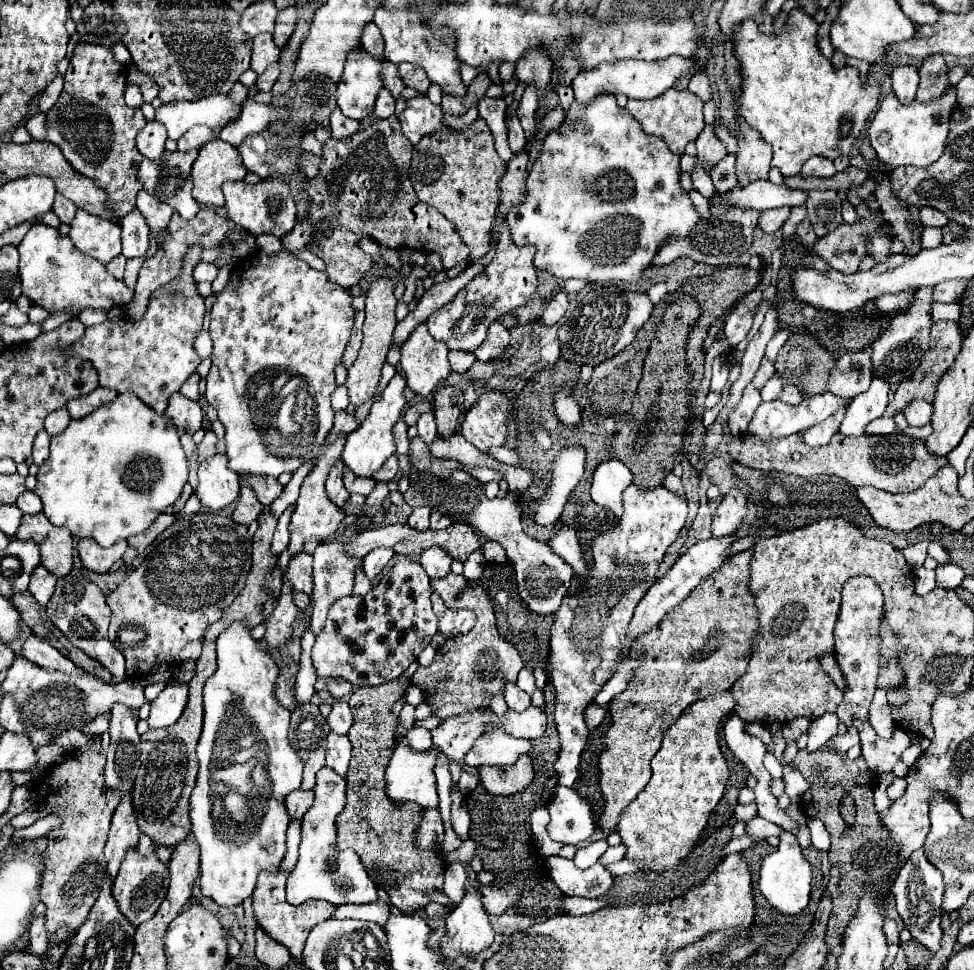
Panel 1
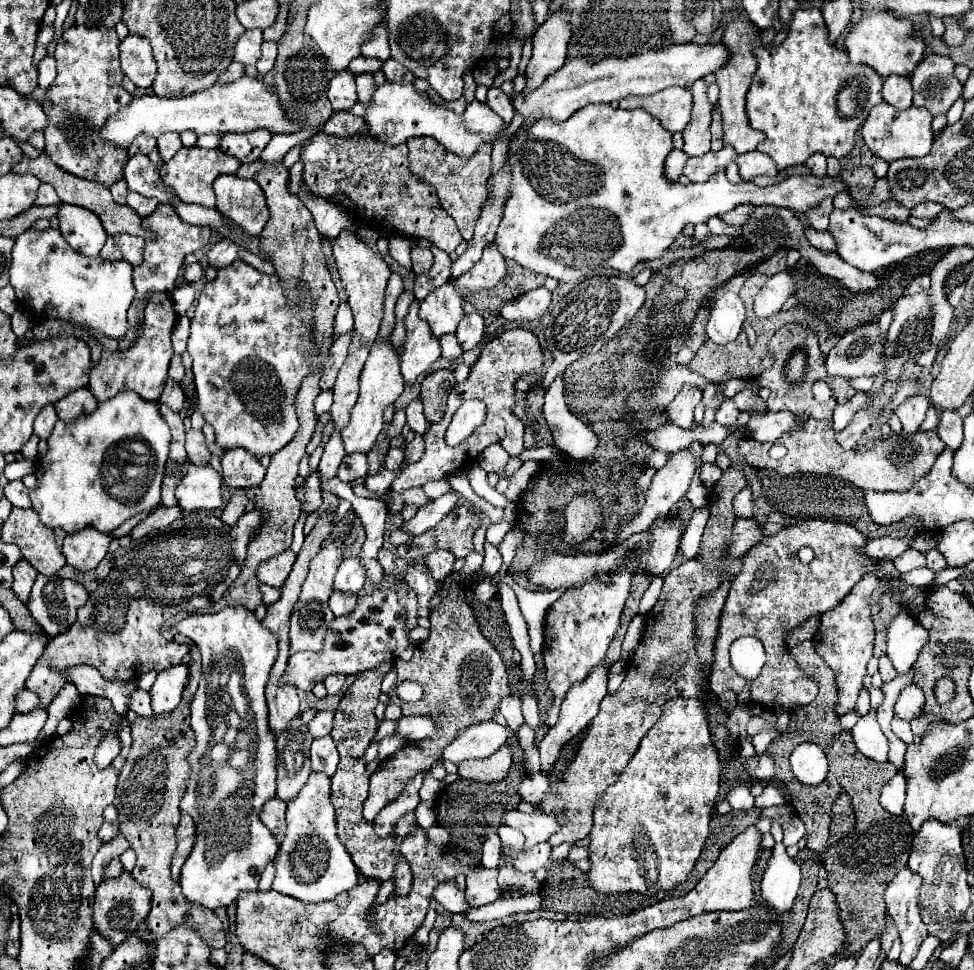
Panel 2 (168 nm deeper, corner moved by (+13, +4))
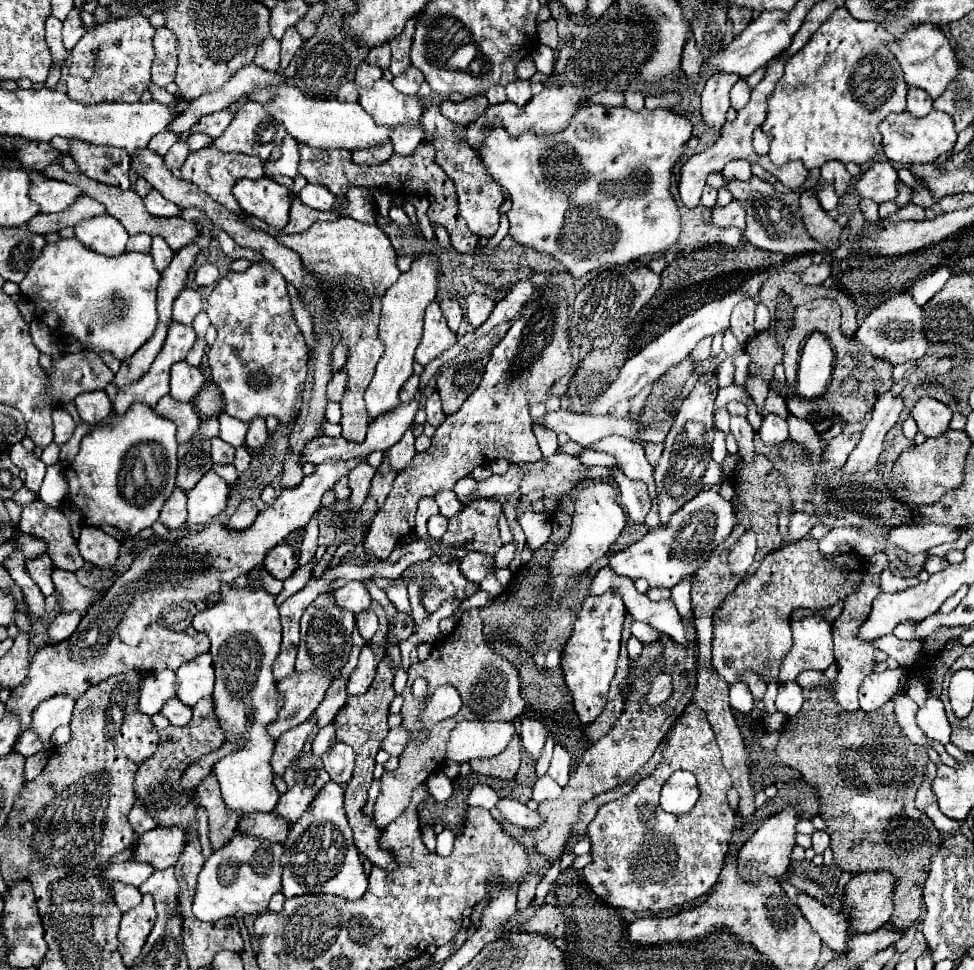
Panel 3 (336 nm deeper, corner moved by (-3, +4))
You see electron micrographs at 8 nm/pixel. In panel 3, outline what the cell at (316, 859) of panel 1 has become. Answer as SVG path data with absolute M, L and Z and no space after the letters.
M328 781L304 811L304 815L294 823L292 837L288 837L284 843L282 863L284 897L330 893L348 901L356 901L366 893L368 879L352 841L352 829L344 811L344 789L340 783Z

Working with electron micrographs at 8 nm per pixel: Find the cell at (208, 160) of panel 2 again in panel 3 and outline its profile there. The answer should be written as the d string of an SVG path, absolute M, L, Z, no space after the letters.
M206 147L206 149L200 149L200 151L194 151L188 155L188 159L184 161L184 165L180 167L180 173L186 181L192 181L200 187L200 191L208 193L214 201L218 201L220 205L224 205L228 211L234 211L238 213L240 207L232 195L232 185L242 179L242 177L248 177L248 179L260 179L264 177L264 165L268 161L264 159L258 159L258 157L252 157L252 155L244 155L244 153L222 153L218 151L216 147Z

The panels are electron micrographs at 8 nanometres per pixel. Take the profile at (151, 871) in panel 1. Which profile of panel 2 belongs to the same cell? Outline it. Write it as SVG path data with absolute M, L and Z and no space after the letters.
M122 871L122 875L118 879L102 881L96 889L96 899L94 899L96 931L100 931L100 935L104 935L114 947L120 945L126 937L130 937L136 931L140 921L146 919L146 915L150 911L150 895L152 893L148 893L148 889L144 889L140 883L136 883L132 873L126 873L126 871Z

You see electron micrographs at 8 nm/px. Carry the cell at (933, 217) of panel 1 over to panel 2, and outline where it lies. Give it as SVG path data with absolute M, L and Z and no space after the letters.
M924 201L924 203L920 203L918 207L914 207L910 213L914 215L914 217L926 217L926 219L934 219L940 211L942 211L944 207L940 205L940 203L932 203L932 201Z

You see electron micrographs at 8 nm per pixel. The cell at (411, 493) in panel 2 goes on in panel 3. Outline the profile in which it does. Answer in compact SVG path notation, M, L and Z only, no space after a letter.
M438 491L436 493L436 503L438 503L440 513L444 517L450 517L450 515L454 515L454 513L460 511L460 501L454 495L454 491Z

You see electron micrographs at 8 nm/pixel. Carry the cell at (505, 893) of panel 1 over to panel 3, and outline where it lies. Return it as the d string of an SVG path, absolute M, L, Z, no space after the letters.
M502 799L498 801L496 805L504 817L514 823L514 825L520 825L520 827L530 827L530 829L536 829L544 823L544 817L538 815L538 811L530 811L526 805L522 805L520 801L514 801L514 799Z

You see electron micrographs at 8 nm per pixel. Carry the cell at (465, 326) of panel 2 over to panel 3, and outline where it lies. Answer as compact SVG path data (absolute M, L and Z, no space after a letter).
M476 293L468 295L466 301L468 301L468 319L470 319L470 325L474 329L482 327L486 323L486 319L490 317L492 309L494 309L494 301L488 299L486 295L476 295Z

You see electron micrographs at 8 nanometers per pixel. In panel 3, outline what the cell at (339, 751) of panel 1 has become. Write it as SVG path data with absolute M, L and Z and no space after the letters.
M336 743L336 747L332 747L332 751L326 751L322 755L322 763L332 781L346 785L352 777L352 769L354 769L354 751L346 743Z

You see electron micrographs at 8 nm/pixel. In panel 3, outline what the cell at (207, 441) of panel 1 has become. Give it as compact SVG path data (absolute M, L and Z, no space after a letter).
M220 437L212 439L212 461L218 465L228 465L234 461L234 447L224 443Z

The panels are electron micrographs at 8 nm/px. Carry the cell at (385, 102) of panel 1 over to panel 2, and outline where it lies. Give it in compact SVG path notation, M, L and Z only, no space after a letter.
M372 73L356 75L356 87L358 87L358 89L356 89L356 91L358 91L358 101L366 105L366 103L372 99L372 93L374 93L374 87L376 87Z

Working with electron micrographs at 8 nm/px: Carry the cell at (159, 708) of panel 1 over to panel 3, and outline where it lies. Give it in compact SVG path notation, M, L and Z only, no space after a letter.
M200 655L176 671L178 677L178 689L176 697L188 705L194 707L202 697L210 697L214 689L214 667L212 667L212 657Z

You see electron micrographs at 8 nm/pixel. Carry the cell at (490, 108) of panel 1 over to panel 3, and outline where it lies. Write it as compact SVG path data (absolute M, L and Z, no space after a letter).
M492 85L488 91L486 91L486 97L490 101L490 105L500 105L506 101L506 93L504 93L504 87L502 85Z

